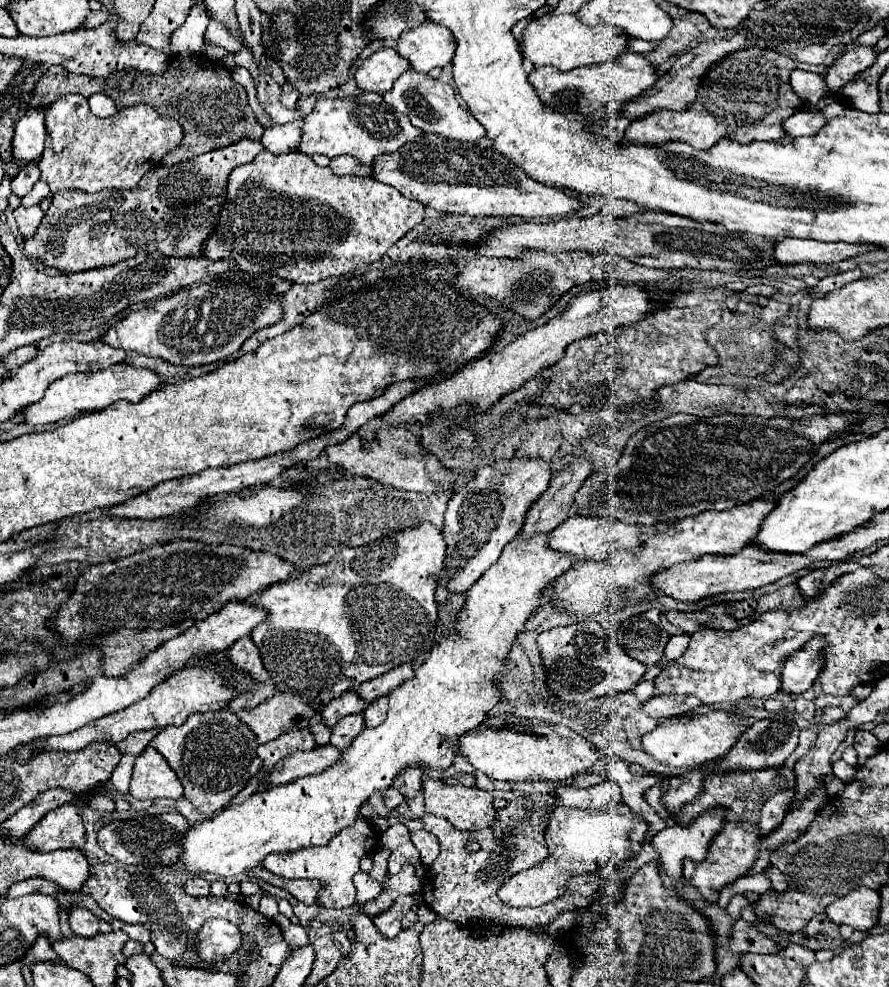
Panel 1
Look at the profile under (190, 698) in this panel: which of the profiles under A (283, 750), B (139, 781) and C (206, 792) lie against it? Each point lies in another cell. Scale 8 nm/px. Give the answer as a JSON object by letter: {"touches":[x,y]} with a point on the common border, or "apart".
{"A":"apart","B":"apart","C":{"touches":[197,712]}}

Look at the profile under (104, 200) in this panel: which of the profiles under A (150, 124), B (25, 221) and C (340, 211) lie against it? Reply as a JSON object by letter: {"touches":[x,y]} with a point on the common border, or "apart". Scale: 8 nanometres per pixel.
{"A":{"touches":[106,189]},"B":{"touches":[37,228]},"C":{"touches":[226,198]}}

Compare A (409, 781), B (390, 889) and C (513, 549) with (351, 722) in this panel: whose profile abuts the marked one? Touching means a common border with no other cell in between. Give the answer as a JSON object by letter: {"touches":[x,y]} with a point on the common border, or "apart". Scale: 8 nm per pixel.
{"A":"apart","B":"apart","C":{"touches":[353,739]}}

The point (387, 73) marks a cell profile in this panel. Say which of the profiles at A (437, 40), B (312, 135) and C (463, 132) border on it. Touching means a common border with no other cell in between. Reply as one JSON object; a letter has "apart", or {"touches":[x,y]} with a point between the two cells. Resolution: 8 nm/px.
{"A":{"touches":[403,57]},"B":{"touches":[374,92]},"C":{"touches":[395,80]}}

